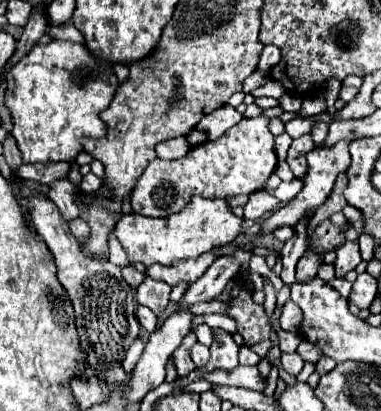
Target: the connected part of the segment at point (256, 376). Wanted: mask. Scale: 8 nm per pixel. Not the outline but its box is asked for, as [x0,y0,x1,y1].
[204,366,268,392]

